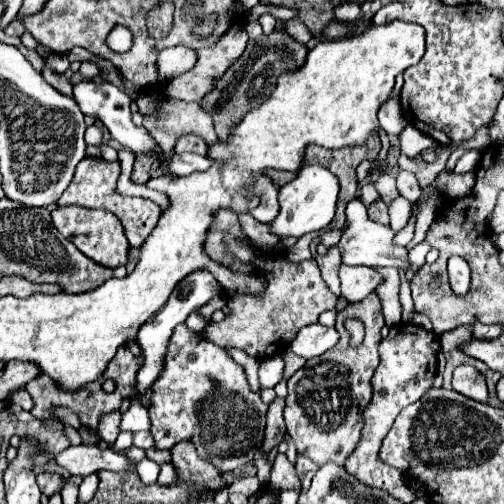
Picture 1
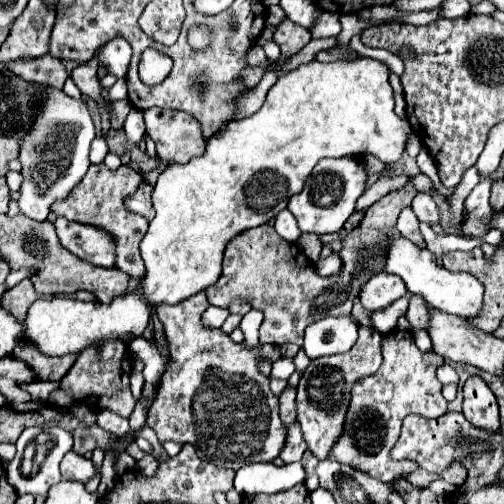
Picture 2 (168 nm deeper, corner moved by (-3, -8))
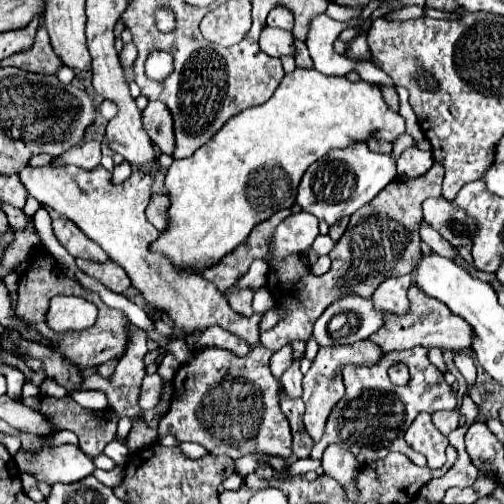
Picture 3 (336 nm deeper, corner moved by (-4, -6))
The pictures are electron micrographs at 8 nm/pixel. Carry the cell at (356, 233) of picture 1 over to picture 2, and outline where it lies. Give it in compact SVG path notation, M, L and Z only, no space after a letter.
M395 238L389 246L389 256L385 272L397 274L405 280L405 286L411 294L421 296L429 308L437 308L447 314L461 318L475 318L483 308L483 284L467 272L449 272L439 264L431 264L433 254L427 248L419 248L407 238Z

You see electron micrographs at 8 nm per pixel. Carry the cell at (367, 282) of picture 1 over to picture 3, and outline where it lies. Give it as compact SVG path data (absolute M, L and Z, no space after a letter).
M398 276L398 278L388 278L384 280L374 296L374 308L376 310L384 310L384 312L394 312L394 314L404 314L408 310L408 298L406 292L412 284L410 276Z

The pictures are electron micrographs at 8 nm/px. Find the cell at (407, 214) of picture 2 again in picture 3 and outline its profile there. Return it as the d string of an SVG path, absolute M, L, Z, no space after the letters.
M422 222L420 228L418 228L418 234L420 234L422 242L426 242L436 254L446 256L446 258L454 258L454 248L452 248L452 246L450 246L450 244L430 226L430 224Z

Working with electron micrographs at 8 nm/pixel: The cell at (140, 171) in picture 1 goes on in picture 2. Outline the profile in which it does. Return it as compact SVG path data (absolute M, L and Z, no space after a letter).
M145 182L133 196L129 196L129 198L125 200L127 210L145 216L149 222L155 218L155 210L153 210L153 206L151 206L151 192L153 192L153 186Z

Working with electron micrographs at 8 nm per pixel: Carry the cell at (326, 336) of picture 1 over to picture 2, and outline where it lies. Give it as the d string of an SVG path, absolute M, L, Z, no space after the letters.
M327 316L327 320L317 320L305 330L303 350L311 360L347 352L357 340L357 330L359 324L351 316Z

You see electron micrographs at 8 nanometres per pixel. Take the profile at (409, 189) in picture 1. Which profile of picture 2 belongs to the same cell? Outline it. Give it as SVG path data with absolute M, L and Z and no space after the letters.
M419 192L419 194L413 198L413 212L415 212L415 216L417 216L421 222L425 222L425 224L429 224L429 226L439 224L439 208L437 208L433 196L429 196L429 194Z

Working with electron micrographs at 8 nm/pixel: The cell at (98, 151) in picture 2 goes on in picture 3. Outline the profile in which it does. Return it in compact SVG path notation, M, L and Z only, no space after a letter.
M80 142L76 144L76 148L72 146L68 152L64 152L62 156L56 156L54 162L50 166L64 166L64 164L76 164L82 168L94 168L96 164L100 164L102 152L100 152L100 142Z

